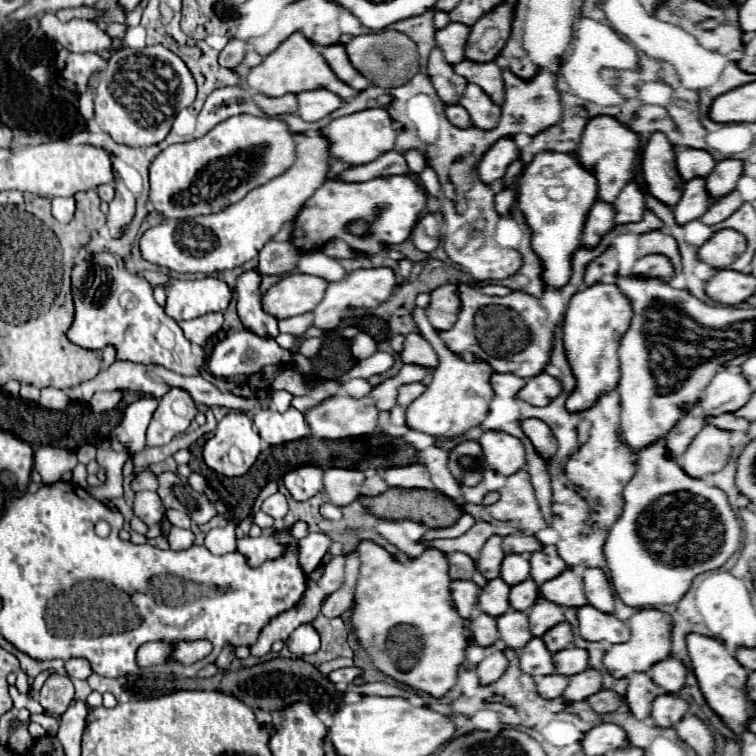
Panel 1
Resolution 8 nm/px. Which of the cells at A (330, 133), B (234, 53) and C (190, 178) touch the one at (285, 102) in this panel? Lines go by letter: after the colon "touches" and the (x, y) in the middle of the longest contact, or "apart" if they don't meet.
A: apart
B: apart
C: touches (270, 116)

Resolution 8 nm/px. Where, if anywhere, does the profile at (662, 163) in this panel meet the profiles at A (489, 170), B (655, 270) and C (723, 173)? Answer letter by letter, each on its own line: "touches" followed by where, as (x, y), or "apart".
A: apart
B: apart
C: apart

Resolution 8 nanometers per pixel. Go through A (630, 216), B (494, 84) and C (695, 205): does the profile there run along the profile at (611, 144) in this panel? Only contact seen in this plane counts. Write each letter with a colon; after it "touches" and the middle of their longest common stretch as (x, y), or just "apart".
A: touches (621, 190)
B: apart
C: apart

